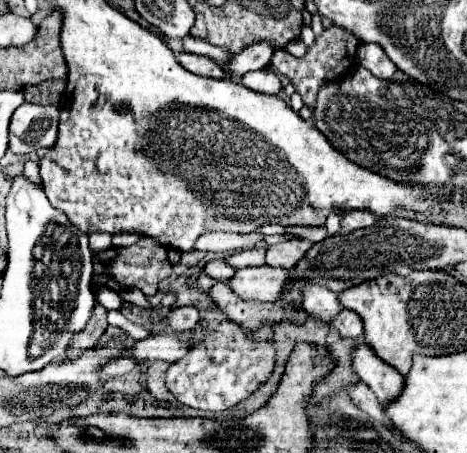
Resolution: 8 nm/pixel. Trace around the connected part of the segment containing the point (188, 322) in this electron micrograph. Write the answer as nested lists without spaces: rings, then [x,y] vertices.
[[[176,307],[170,311],[170,315],[166,317],[166,323],[174,329],[174,331],[192,331],[196,327],[196,307]]]

